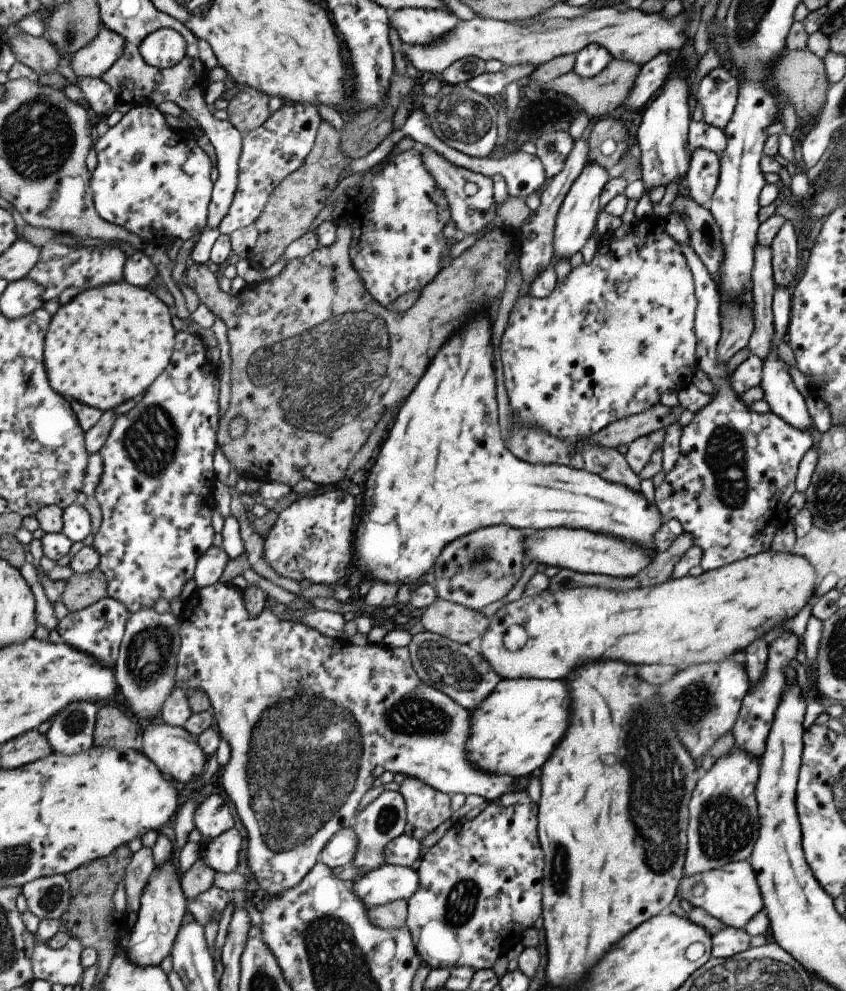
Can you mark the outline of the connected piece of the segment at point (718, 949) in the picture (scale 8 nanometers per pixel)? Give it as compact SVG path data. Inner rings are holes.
M734 927L722 928L711 937L711 956L719 959L739 957L741 952L751 947L751 936L745 929Z

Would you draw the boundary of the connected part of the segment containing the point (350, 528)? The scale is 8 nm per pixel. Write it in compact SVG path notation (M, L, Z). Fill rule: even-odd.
M334 488L322 494L300 497L295 502L284 508L268 535L263 538L263 558L279 576L285 576L297 582L307 578L316 584L336 584L342 576L346 576L352 555L355 551L354 525L355 510L358 510L358 499L340 488Z

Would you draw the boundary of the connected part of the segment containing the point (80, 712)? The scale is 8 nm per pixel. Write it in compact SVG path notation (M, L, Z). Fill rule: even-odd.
M72 704L48 730L48 744L58 754L70 755L88 750L94 744L94 722L96 706L94 704Z

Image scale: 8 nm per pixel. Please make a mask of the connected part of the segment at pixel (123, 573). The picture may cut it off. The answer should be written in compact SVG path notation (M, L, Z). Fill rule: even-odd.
M190 331L178 332L175 336L174 352L170 358L168 366L156 377L156 380L147 388L142 400L134 406L129 412L118 415L112 432L108 436L104 446L100 448L98 454L102 456L104 468L100 476L100 484L96 488L96 500L100 504L102 511L102 524L94 535L92 547L98 553L98 568L105 574L108 580L107 596L118 600L124 604L130 614L142 610L142 608L153 608L156 602L161 598L170 601L182 594L182 588L188 580L194 578L196 563L200 556L213 545L213 536L211 516L212 511L216 508L217 503L214 500L213 489L217 476L213 467L214 452L216 452L217 430L220 422L220 385L217 377L217 369L206 357L207 346L203 343L202 338Z

